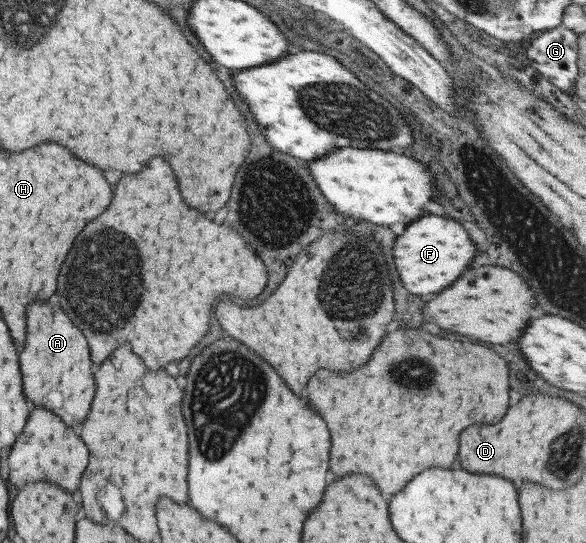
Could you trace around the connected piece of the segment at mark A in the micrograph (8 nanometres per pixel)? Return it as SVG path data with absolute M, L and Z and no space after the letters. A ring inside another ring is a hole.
M49 303L27 305L27 333L25 347L19 353L19 371L23 395L47 411L53 411L65 425L73 427L83 423L93 399L93 373L89 351L79 329L63 315L59 307Z

